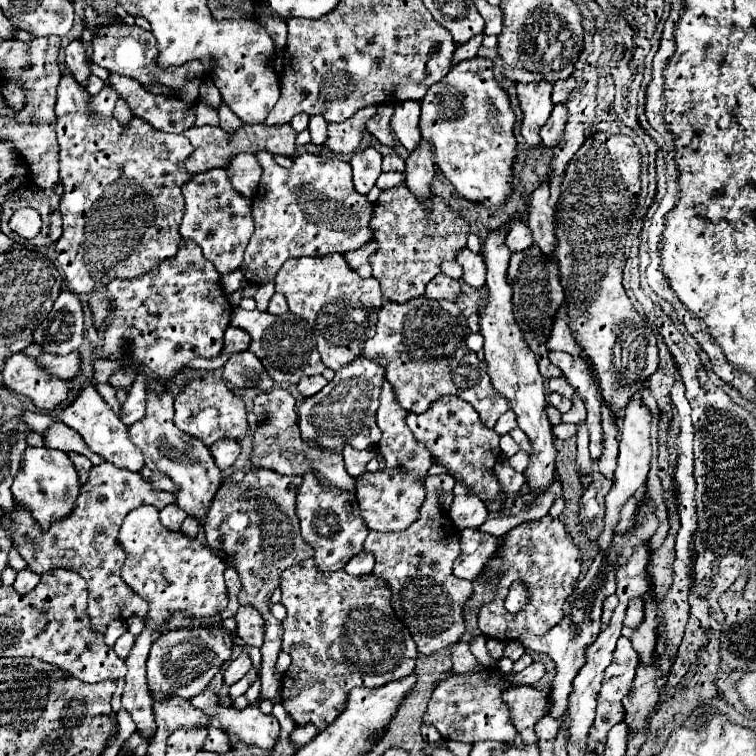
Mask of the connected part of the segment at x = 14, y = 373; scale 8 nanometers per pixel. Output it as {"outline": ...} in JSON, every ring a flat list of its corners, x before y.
{"outline":[[22,353,6,359,2,379,6,389,30,397,40,409,56,409,60,401,68,399,66,381,44,373,34,359,24,357]]}

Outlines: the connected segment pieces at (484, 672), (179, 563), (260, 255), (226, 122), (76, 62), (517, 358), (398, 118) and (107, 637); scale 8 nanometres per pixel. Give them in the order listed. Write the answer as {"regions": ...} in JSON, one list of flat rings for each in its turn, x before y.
{"regions":[[[532,663,526,667,522,673,502,673,500,669,480,669,472,673,462,673,462,675,452,675,448,677,442,685,440,691,434,689,424,721,432,723,442,739,450,741,464,741,464,743,476,743,484,739,492,741,502,741,502,743,512,743,514,737,518,735,514,721,510,717,510,709,504,703,502,695,510,685,532,685,544,675,546,667,542,663]],[[142,505,130,511,120,527,118,543,126,553,122,567,122,579,148,603,148,613,144,617,144,631,136,637,136,643,126,657,128,673,122,693,122,707,132,715,136,729,146,737,154,737,154,713,150,689,146,683,146,659,154,639,168,627,172,615,184,613,190,619,190,627,216,627,216,615,228,605,226,585,224,585,224,559,212,553,198,539,186,537,186,533,170,533,160,525,158,511,152,505]],[[260,151,256,155,258,155,258,163,262,167,262,177,260,177,258,191,252,199,254,235,246,247,244,261,242,261,242,273,248,283,264,285,264,283,274,281,282,263,290,257,348,253,370,241,372,233,368,229,368,221,372,215,372,203,366,199,366,195,360,195,354,189,352,169,350,169,348,161,342,161,338,157,302,153,302,155,294,157,294,163,290,169,284,169,284,167,276,165,271,153]],[[222,101,220,107,218,107,218,115,220,115,220,127,222,127,224,131,236,131,236,129,242,125,242,121,224,105,224,101]],[[74,39,70,41,70,45,64,49,64,63,66,67,70,69,72,77,84,85,86,83,86,77,90,75,90,67,86,63,86,57,84,57,84,47,82,47,82,41,80,39]],[[518,209,516,217,502,223,498,229,488,231,484,245,482,245,482,259,486,265,486,285,484,293,486,297,482,299,482,307,478,311,480,317,480,335,484,337,484,361,488,365,488,375,492,381,492,387,508,399,512,411,506,411,498,421,494,431,504,435,516,427,516,417,518,417,518,427,528,435,532,443,532,453,530,453,530,465,524,471,526,485,530,485,532,493,544,493,554,477,556,477,556,449,554,449,554,435,552,435,552,425,546,415,546,393,544,393,544,379,540,379,538,363,526,341,522,339,522,331,514,321,512,315,512,289,506,281,506,269,508,269,508,259,510,259,510,249,504,243,504,237,514,221,518,221,526,211]],[[402,101,396,105,396,111,390,121,394,135,410,153,414,153,422,141,420,129,418,129,418,119,420,119,420,103]],[[110,621,110,627,104,633,104,641,112,647,116,643,116,639,126,631,126,623,124,621]]]}

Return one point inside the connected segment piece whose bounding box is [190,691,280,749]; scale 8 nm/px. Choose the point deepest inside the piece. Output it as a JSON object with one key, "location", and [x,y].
{"location":[250,725]}

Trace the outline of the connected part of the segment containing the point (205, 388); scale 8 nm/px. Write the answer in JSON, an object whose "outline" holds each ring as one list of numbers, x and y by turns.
{"outline":[[206,375,206,377,186,383,182,393,174,401,174,409,176,409,174,413,176,427,180,431,186,431,192,437,198,437,208,447,220,439,240,441,244,435,250,433,244,401,238,395,234,395,226,387,226,383,216,375]]}

